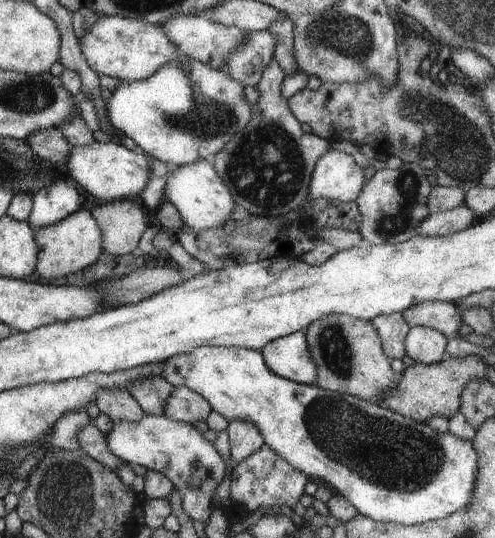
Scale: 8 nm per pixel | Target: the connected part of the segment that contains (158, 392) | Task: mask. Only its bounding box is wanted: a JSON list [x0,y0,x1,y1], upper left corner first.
[127,376,176,416]

